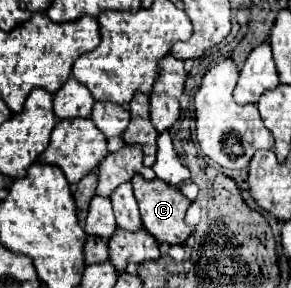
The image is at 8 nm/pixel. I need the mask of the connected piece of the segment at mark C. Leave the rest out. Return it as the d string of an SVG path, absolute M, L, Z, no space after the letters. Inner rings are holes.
M136 174L136 178L132 178L132 188L134 188L134 196L136 196L138 206L140 206L144 230L150 232L160 244L168 244L168 246L186 244L186 240L192 236L192 228L184 222L190 200L180 190L172 188L170 184L158 180L158 178L148 182L140 174Z

